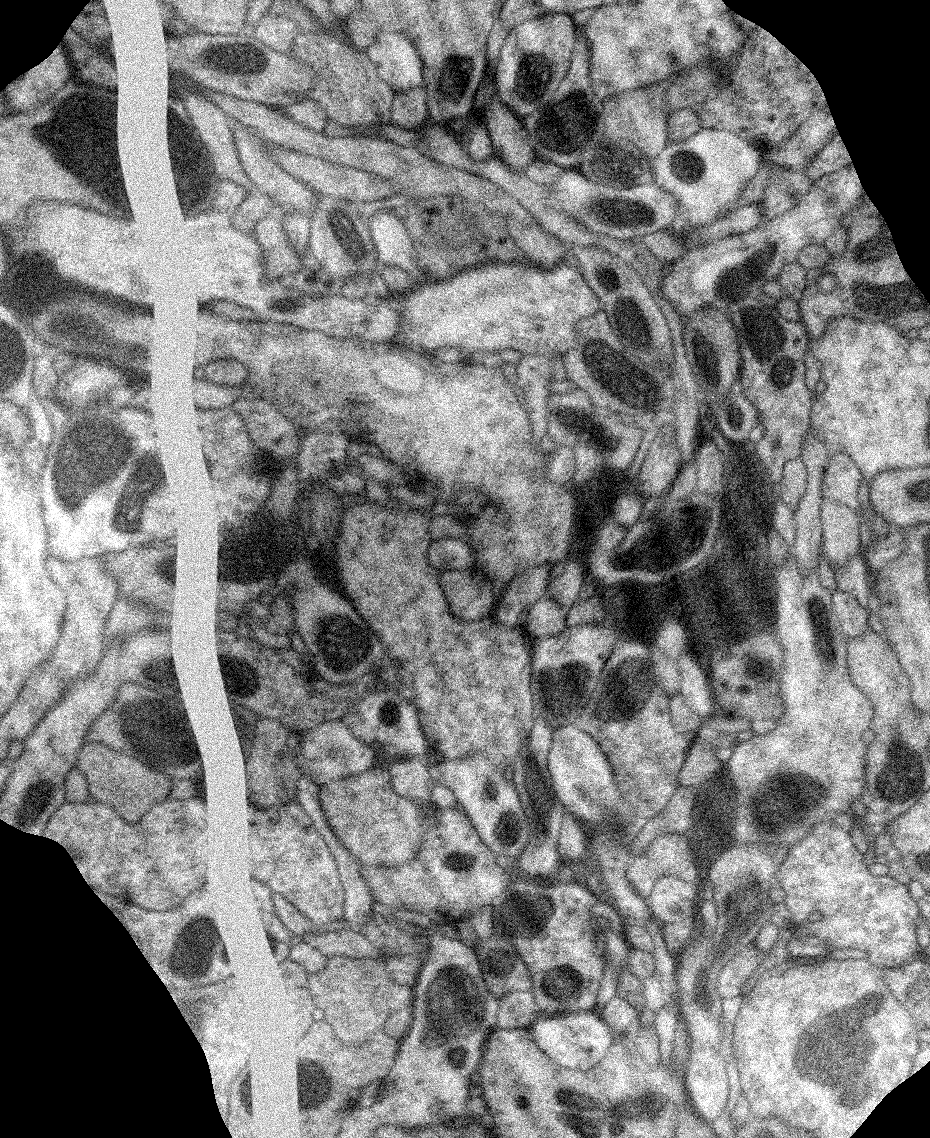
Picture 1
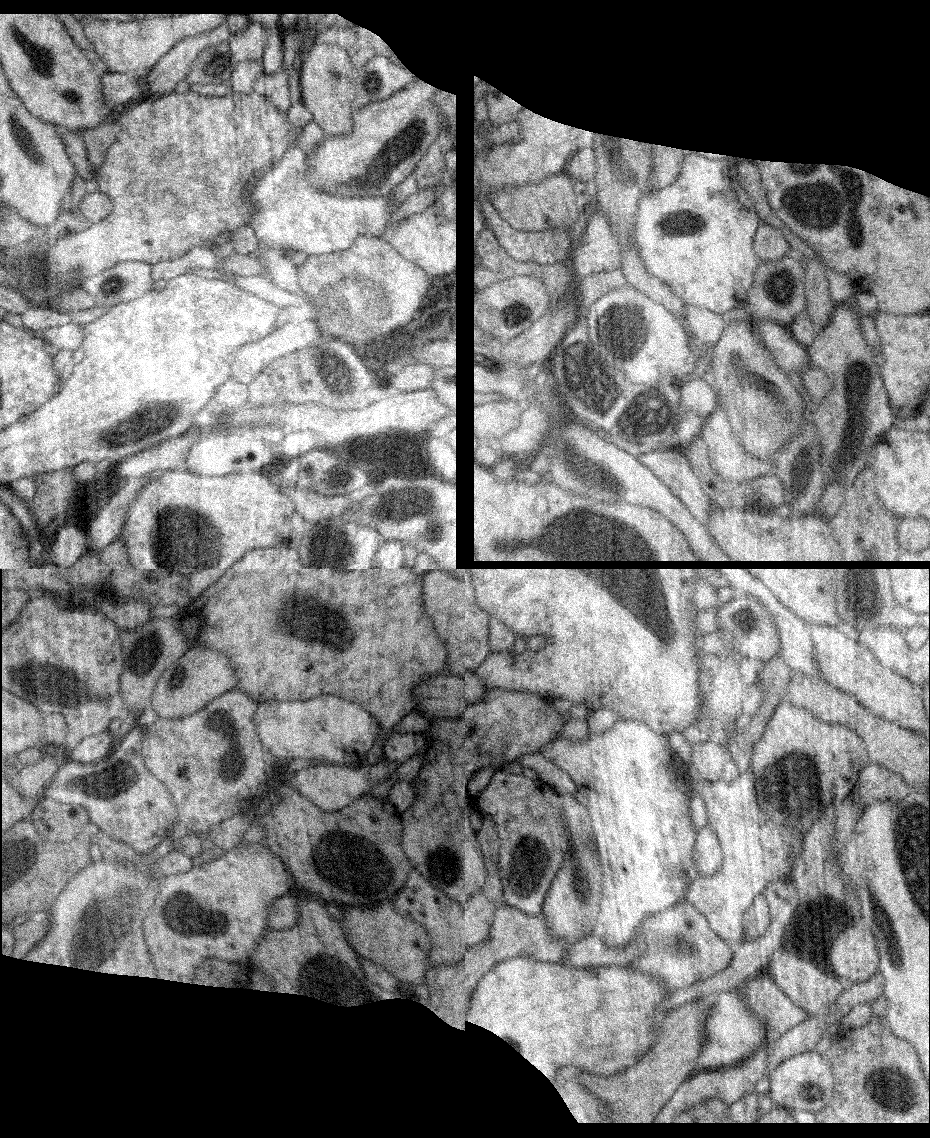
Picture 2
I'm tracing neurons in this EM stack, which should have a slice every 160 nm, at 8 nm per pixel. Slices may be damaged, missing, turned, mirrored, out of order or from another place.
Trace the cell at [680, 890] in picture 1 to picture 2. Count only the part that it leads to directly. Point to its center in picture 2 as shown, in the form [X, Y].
[68, 546]

